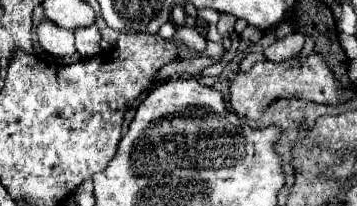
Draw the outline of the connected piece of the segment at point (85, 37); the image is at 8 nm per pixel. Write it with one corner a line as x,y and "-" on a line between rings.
95,24
75,28
77,52
81,54
81,58
97,56
97,54
101,52
101,48
99,48
99,40
101,40
101,34
99,34
99,28
97,28

